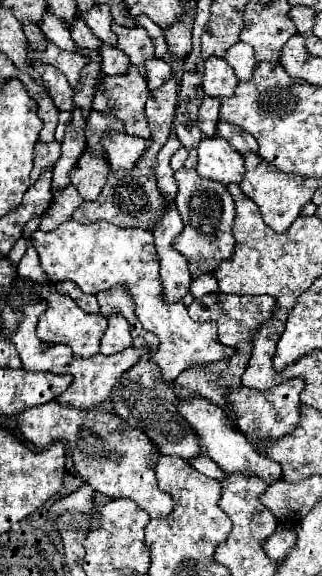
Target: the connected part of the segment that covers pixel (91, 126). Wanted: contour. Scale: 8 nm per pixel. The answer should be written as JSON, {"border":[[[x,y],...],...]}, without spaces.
{"border":[[[92,111],[90,113],[90,119],[86,121],[86,127],[84,127],[84,133],[86,133],[86,143],[88,143],[88,149],[100,157],[106,157],[104,153],[104,147],[100,143],[100,137],[104,135],[104,131],[122,131],[124,133],[124,125],[116,119],[116,117],[104,117],[102,113],[98,111]]]}

